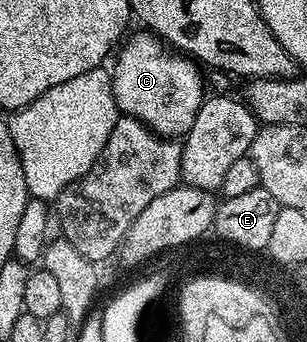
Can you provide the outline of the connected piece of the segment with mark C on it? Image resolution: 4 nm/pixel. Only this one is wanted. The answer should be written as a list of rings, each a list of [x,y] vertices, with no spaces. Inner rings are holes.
[[[148,31],[140,32],[116,50],[117,62],[111,65],[115,103],[124,116],[134,117],[157,136],[184,138],[207,96],[202,70],[194,58],[166,45],[160,37]]]

